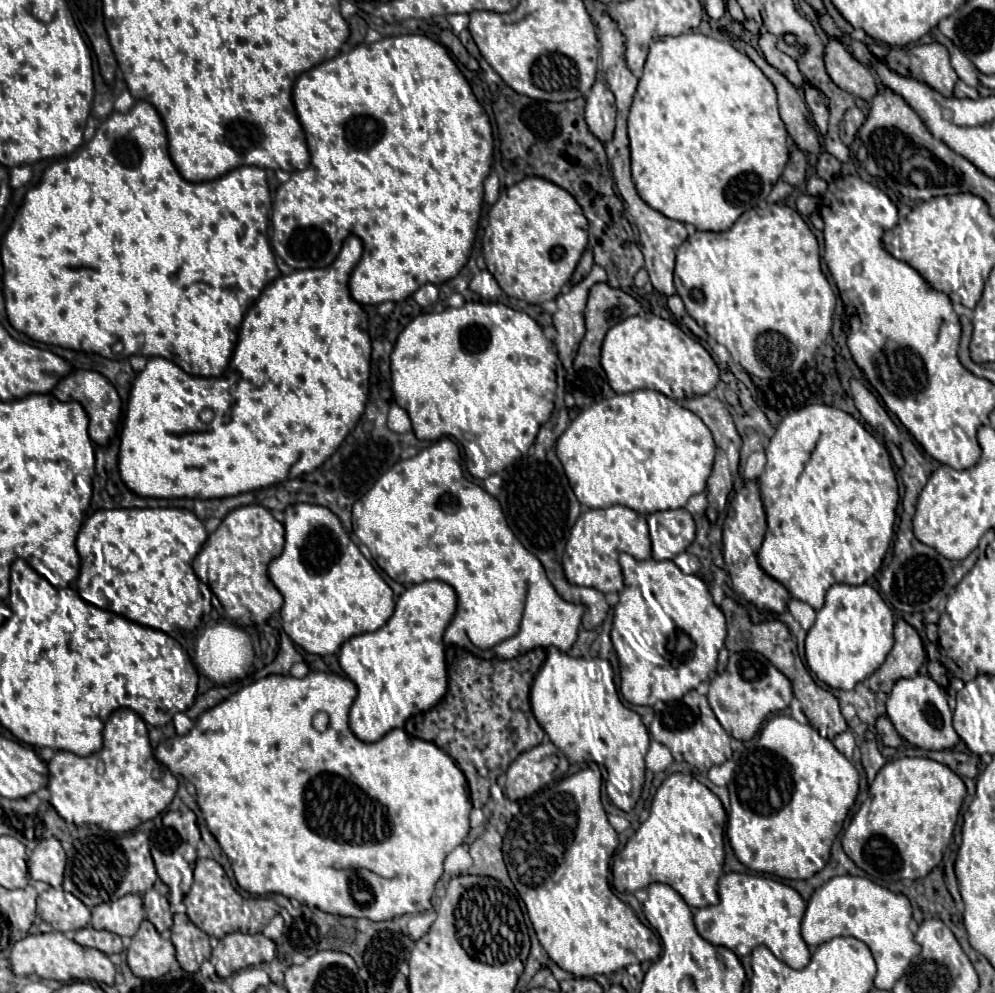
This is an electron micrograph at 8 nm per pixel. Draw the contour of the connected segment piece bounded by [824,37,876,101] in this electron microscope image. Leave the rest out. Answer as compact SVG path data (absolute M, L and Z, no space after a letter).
M828 37L828 43L824 47L824 65L830 79L850 95L858 95L870 101L876 93L876 83L870 75L870 69L856 61L834 37Z

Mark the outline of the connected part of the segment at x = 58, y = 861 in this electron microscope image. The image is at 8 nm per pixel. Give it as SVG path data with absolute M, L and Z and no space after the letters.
M42 839L30 855L28 871L30 879L44 881L52 887L62 887L62 873L66 865L66 853L58 839Z

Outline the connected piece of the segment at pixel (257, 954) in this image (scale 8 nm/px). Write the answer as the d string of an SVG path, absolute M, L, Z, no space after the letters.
M230 933L212 949L212 965L218 977L230 977L234 971L268 963L276 957L276 945L262 933Z

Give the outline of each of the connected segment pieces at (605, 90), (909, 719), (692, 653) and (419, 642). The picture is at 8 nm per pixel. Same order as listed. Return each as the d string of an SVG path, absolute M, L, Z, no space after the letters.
M596 81L590 97L586 99L586 123L590 131L600 141L610 141L614 133L614 121L616 121L616 105L614 95L606 83Z
M928 675L900 679L888 695L886 715L894 723L898 735L908 743L926 751L944 751L958 745L960 737L952 727L952 711L948 707L946 691Z
M626 553L620 555L624 569L624 589L620 591L618 607L614 607L612 643L618 653L622 697L632 705L654 705L656 701L680 699L690 689L696 689L716 669L718 651L726 639L726 619L714 605L706 583L696 575L682 573L672 561L638 561Z
M424 581L418 585L410 585L398 597L394 615L388 619L388 623L382 629L374 633L356 635L340 647L340 667L358 687L358 697L354 699L354 705L350 709L350 729L360 741L368 743L378 741L388 731L404 727L404 721L412 717L416 711L418 713L428 711L444 697L448 687L448 675L446 675L442 635L448 623L452 621L454 611L456 611L456 593L448 583Z

